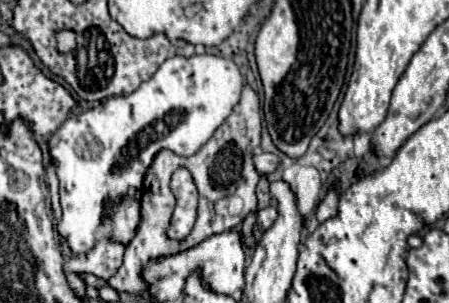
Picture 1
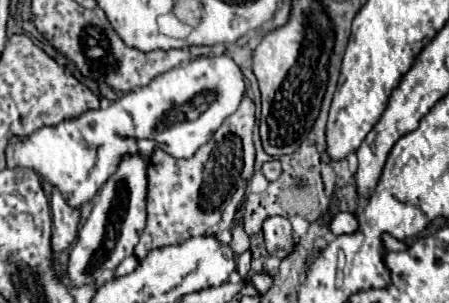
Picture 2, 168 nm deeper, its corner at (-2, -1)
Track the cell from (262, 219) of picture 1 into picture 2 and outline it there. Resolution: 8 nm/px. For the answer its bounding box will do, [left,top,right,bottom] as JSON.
[263,216,295,260]

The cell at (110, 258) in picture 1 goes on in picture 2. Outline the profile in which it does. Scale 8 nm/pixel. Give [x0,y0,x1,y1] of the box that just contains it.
[115,256,139,276]

